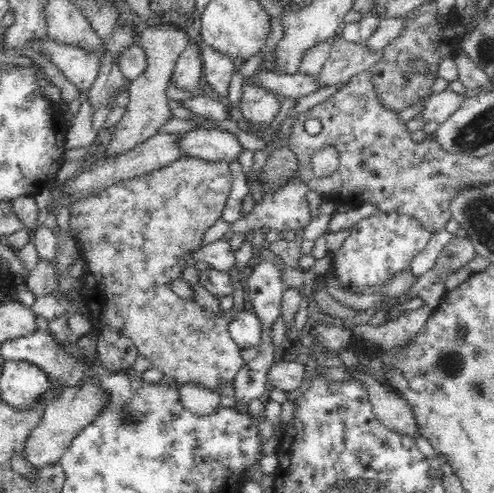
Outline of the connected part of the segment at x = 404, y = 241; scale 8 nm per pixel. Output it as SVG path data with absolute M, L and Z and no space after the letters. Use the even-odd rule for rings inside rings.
M376 211L363 218L352 228L344 246L332 254L332 273L350 287L350 292L359 293L381 285L397 272L408 270L414 256L426 250L432 233L416 218L398 212Z

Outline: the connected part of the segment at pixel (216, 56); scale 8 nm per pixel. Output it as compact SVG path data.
M206 45L201 50L203 59L204 82L220 95L220 100L225 100L228 96L229 86L235 66L233 58L228 54L223 54L214 47Z

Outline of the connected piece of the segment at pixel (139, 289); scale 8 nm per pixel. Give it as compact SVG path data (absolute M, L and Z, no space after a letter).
M186 156L184 159L172 162L172 164L164 168L152 170L152 172L144 173L131 179L120 179L118 182L112 183L100 191L96 191L94 194L83 196L69 208L69 231L73 235L73 238L78 240L77 245L79 246L84 262L82 293L85 300L89 301L96 311L89 317L93 325L93 334L96 334L96 329L98 334L104 329L115 330L116 333L130 339L138 349L140 355L152 361L153 366L158 368L160 372L163 372L164 375L176 379L178 384L192 382L193 384L204 386L216 392L218 392L222 384L234 381L238 371L245 365L244 358L242 358L243 348L229 334L229 322L232 322L232 319L229 317L222 319L210 318L197 301L184 300L170 286L176 280L182 280L184 278L185 264L192 263L192 259L188 257L188 254L192 252L192 256L194 257L194 254L204 246L206 232L216 224L216 220L222 218L222 210L226 208L226 202L228 202L230 192L232 192L232 182L234 182L234 176L232 176L232 170L230 170L230 164L228 162L212 162L203 158Z

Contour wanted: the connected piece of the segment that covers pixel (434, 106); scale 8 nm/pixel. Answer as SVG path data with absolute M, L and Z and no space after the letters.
M444 90L440 94L434 94L428 98L424 109L417 117L422 118L425 122L435 122L442 125L450 116L457 112L458 108L464 103L467 96L456 94L452 90Z

